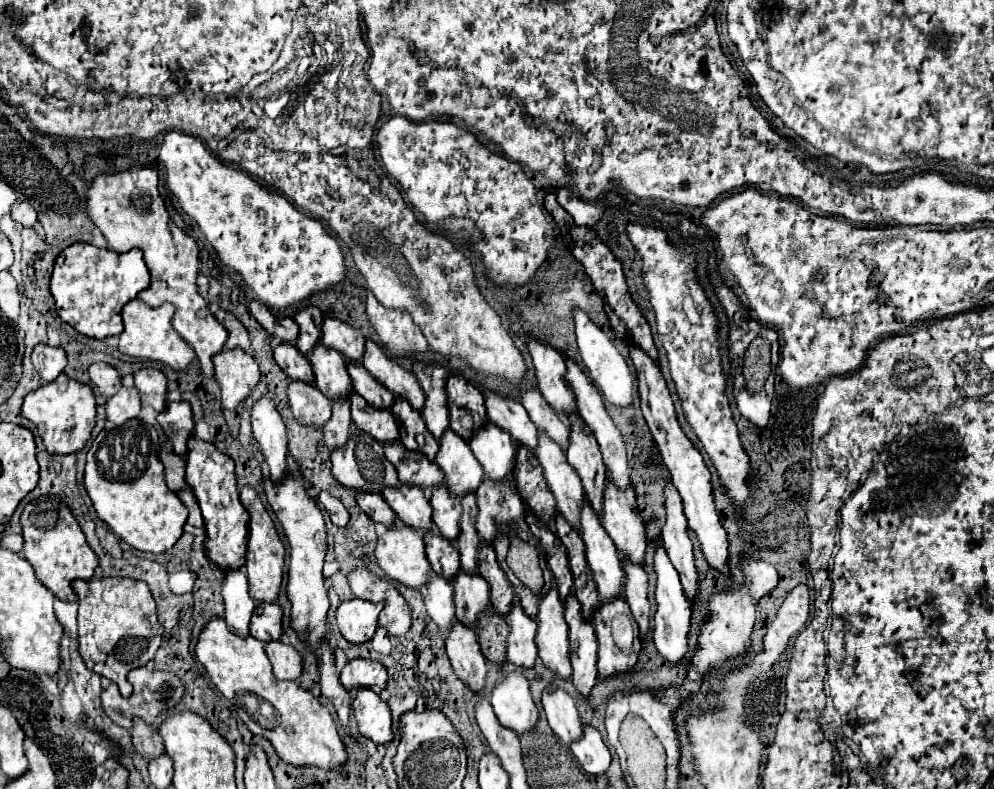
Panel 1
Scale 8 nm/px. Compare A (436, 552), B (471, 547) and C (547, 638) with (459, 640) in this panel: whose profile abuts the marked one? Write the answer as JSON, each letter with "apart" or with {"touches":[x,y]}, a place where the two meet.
{"A":"apart","B":"apart","C":"apart"}

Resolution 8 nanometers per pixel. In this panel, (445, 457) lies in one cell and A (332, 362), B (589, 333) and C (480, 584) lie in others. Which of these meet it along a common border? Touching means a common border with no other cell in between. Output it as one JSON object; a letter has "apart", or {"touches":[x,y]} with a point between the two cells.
{"A":"apart","B":"apart","C":"apart"}

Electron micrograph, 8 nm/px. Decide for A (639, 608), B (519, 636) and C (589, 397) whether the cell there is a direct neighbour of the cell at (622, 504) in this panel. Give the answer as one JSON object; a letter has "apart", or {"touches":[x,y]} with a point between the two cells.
{"A":{"touches":[631,560]},"B":"apart","C":{"touches":[616,484]}}

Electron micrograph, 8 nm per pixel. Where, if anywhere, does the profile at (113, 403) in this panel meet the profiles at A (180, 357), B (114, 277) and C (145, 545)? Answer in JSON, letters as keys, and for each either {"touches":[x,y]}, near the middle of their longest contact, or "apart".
{"A":"apart","B":"apart","C":{"touches":[126,421]}}

